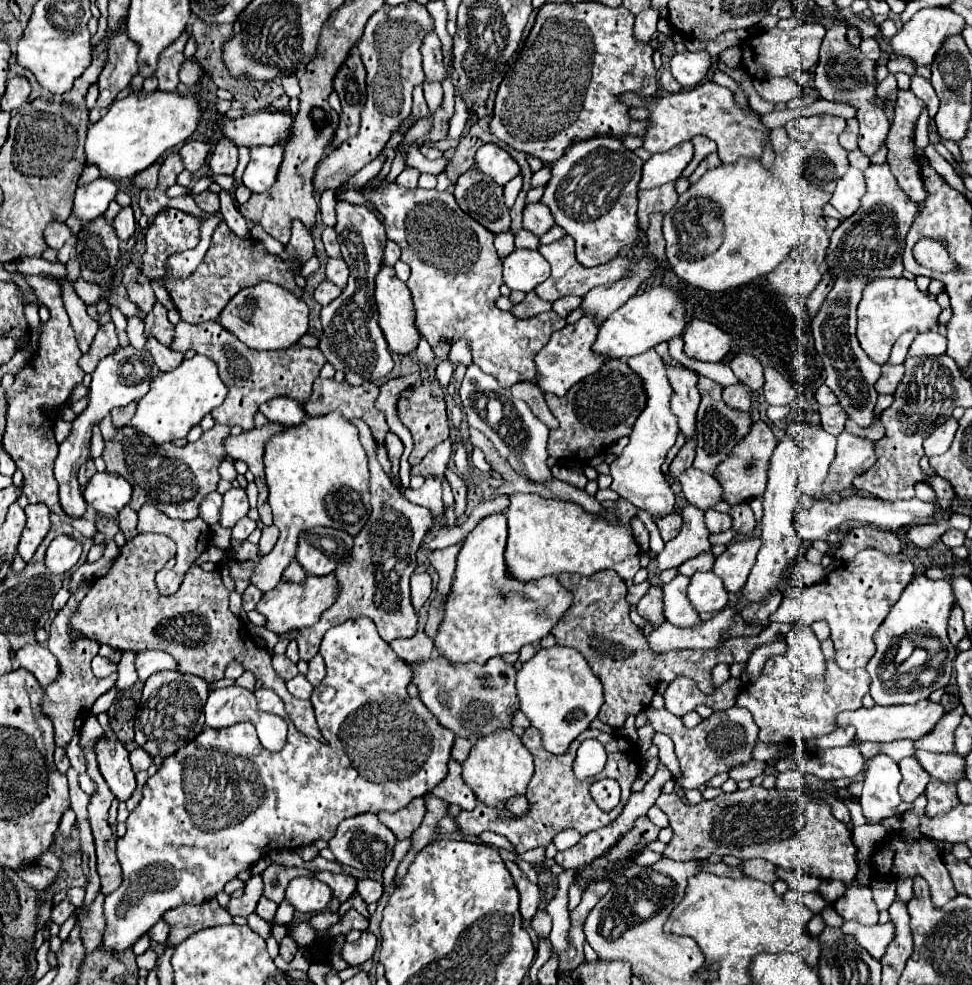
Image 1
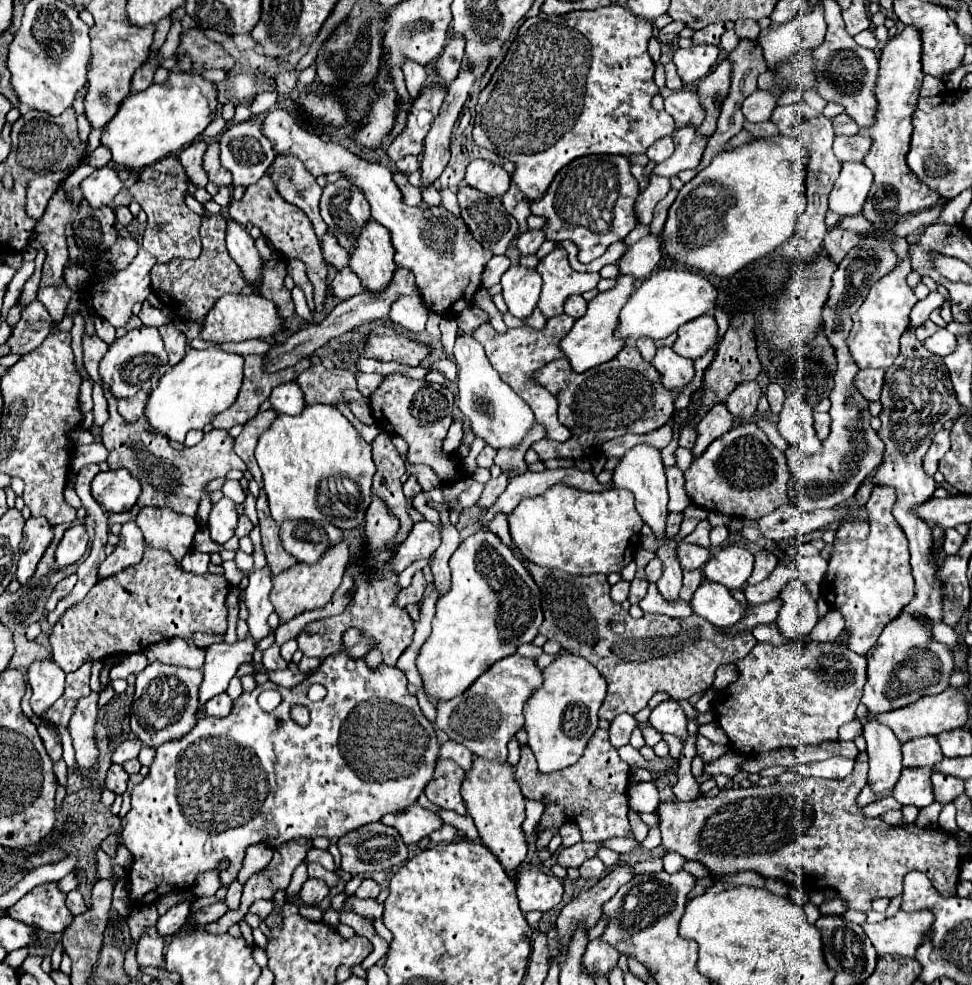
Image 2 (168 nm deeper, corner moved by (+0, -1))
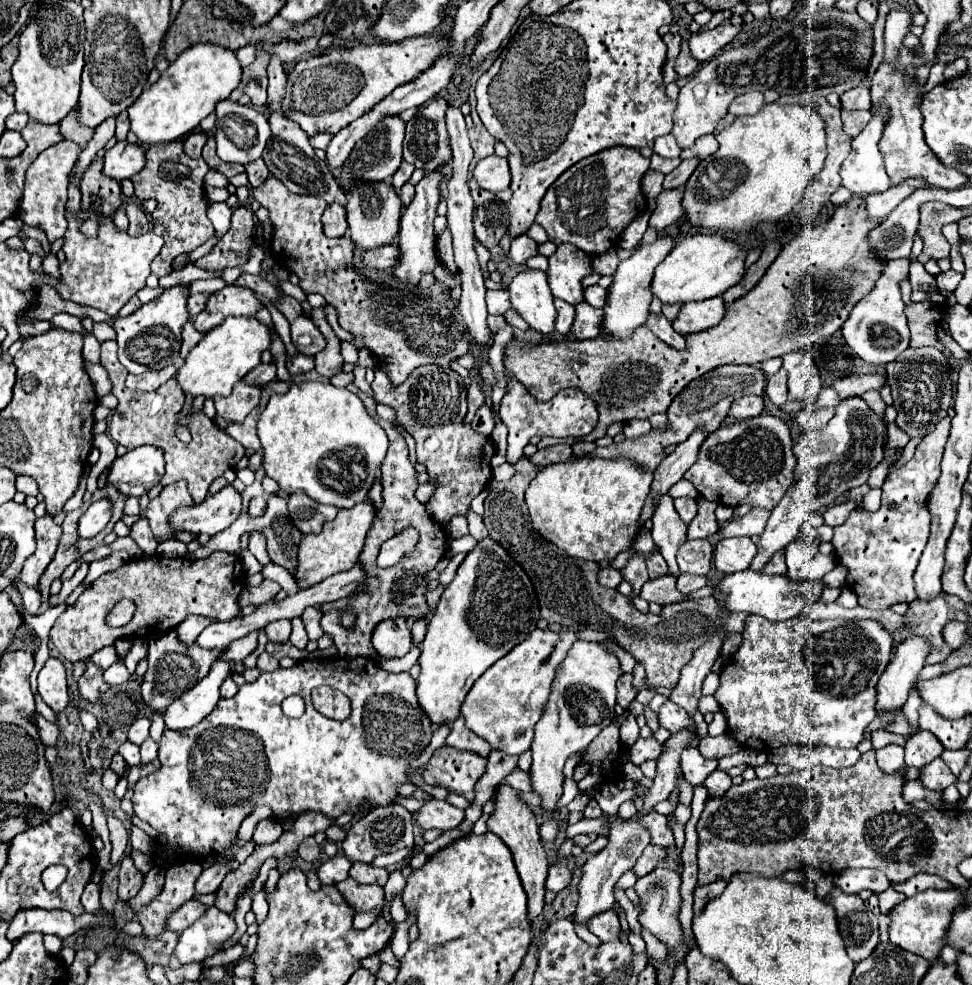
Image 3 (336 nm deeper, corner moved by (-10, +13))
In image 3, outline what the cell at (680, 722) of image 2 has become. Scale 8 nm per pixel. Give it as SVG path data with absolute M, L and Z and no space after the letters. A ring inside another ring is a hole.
M670 700L660 706L658 724L660 724L660 728L666 728L670 734L676 734L680 730L696 730L694 720L690 720L688 712Z

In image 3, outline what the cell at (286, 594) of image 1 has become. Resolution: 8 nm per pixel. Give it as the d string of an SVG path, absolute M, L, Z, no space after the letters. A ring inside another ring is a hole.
M364 500L350 510L338 510L336 518L332 522L326 522L322 526L322 532L318 534L306 534L302 538L300 550L298 550L298 572L296 572L296 582L300 588L308 588L312 584L318 584L326 580L332 574L346 572L358 562L358 554L362 552L364 538L372 526L372 520L376 516L376 508L370 500Z

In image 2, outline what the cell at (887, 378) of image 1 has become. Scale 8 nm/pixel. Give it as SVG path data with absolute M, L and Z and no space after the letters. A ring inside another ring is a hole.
M876 368L876 370L860 370L856 376L856 386L858 390L864 394L864 398L868 398L868 402L876 402L882 394L882 386L884 386L884 368Z

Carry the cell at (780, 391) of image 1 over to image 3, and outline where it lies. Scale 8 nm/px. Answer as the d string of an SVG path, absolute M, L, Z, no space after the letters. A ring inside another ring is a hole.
M780 368L774 376L768 378L768 384L766 384L766 396L770 398L772 404L780 406L788 400L788 388L786 388L786 370Z

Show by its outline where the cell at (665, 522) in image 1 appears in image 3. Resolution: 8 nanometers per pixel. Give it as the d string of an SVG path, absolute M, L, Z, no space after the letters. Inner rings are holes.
M676 498L674 500L674 508L678 512L678 516L688 524L694 516L696 516L696 500L694 498Z

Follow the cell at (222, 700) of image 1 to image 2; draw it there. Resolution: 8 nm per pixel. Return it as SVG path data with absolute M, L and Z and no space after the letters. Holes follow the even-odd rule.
M216 694L214 698L210 698L206 704L204 704L204 712L206 716L212 716L212 718L226 718L234 708L234 700L228 696L228 694Z

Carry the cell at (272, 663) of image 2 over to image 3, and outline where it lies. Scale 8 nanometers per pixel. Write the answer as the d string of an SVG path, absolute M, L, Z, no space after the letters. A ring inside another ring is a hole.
M274 620L264 628L270 642L286 642L290 638L290 630L292 630L290 620Z

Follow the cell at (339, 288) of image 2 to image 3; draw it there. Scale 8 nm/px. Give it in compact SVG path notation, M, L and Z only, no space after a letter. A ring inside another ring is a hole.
M388 244L388 246L380 246L380 248L374 248L370 252L364 254L364 262L372 268L378 268L378 270L386 270L386 268L392 268L396 266L400 260L400 248L398 244Z

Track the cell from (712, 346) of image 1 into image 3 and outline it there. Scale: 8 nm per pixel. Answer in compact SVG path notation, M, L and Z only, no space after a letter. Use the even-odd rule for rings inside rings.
M722 296L702 300L702 302L688 302L688 304L682 304L672 326L682 336L686 336L690 332L700 332L700 330L718 326L720 320L724 318L724 310L726 310L726 306L724 306Z

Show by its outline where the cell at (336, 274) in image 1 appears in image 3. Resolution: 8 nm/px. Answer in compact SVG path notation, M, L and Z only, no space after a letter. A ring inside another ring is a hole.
M334 202L330 204L324 214L322 214L322 224L324 224L324 234L328 238L338 238L346 234L346 216L342 204Z

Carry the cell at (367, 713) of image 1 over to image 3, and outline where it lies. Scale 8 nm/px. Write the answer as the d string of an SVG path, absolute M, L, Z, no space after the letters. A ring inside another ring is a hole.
M370 658L302 660L292 668L264 672L256 682L240 686L236 696L220 698L216 708L202 720L202 724L198 724L198 728L186 732L164 730L158 742L158 758L162 766L152 776L136 782L132 796L134 814L168 838L168 846L160 846L166 856L198 858L218 854L230 846L242 820L262 804L272 808L274 818L298 816L310 810L338 818L346 810L356 814L364 800L370 800L372 806L390 804L396 796L394 786L408 782L412 776L412 768L408 766L410 760L428 746L434 732L426 714L418 708L414 684L416 680L408 672L382 672ZM318 684L332 686L350 698L350 718L336 722L316 712L310 702L310 690ZM292 694L302 696L306 702L306 712L296 720L288 718L280 706L282 700Z

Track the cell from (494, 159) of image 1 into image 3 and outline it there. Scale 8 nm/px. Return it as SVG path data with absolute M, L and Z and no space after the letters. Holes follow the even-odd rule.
M498 156L482 158L474 168L474 182L488 192L506 190L510 186L508 160L498 158Z

